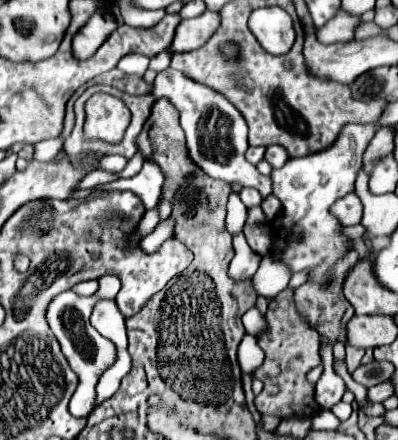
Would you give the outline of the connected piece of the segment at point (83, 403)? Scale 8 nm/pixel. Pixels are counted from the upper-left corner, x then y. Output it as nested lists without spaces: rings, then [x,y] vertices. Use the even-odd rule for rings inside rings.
[[[105,275],[99,279],[99,291],[91,297],[81,297],[77,295],[75,291],[63,291],[59,293],[51,303],[49,303],[49,309],[47,309],[47,323],[55,335],[55,339],[59,341],[61,345],[61,351],[63,355],[67,357],[71,369],[79,375],[79,387],[77,391],[73,393],[71,401],[69,401],[69,413],[73,417],[87,417],[91,411],[93,411],[93,401],[95,401],[95,385],[101,377],[101,373],[111,367],[117,359],[117,349],[115,345],[105,339],[101,333],[97,333],[91,323],[89,323],[89,315],[91,315],[91,309],[95,305],[97,299],[113,299],[121,289],[121,283],[119,283],[119,277],[117,275]]]

